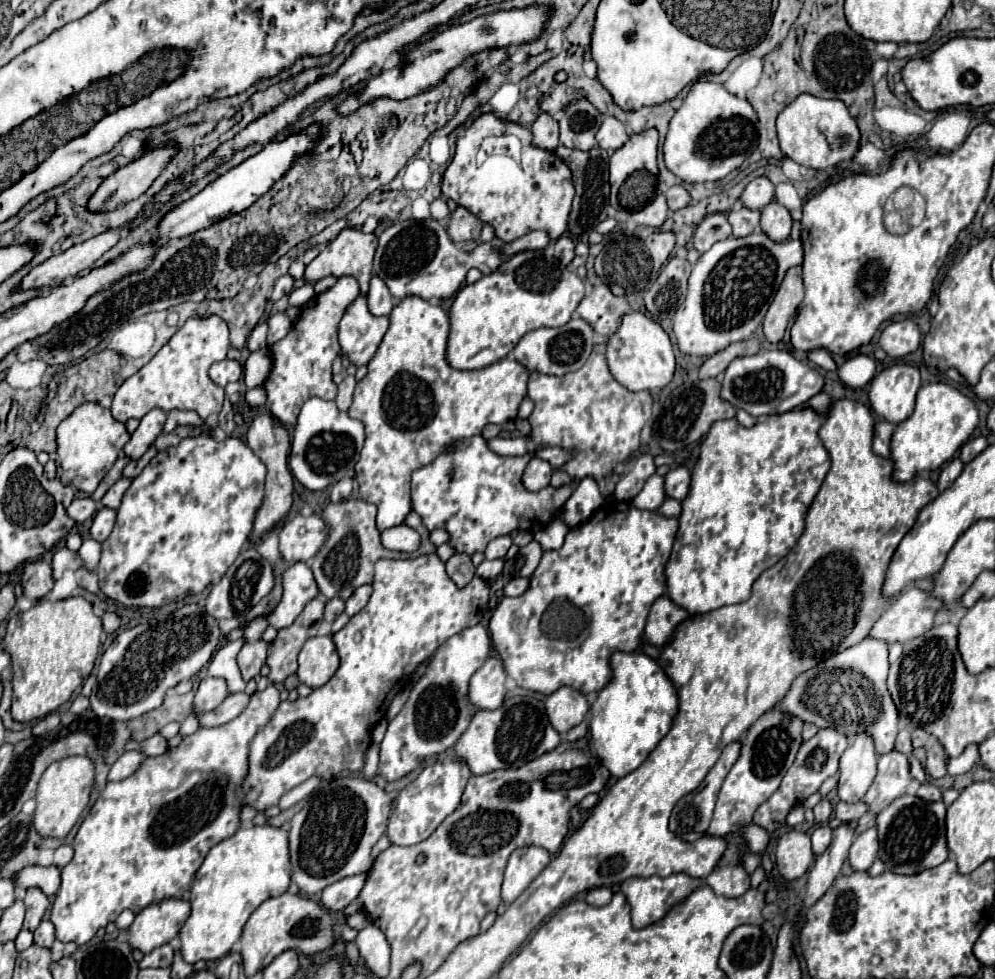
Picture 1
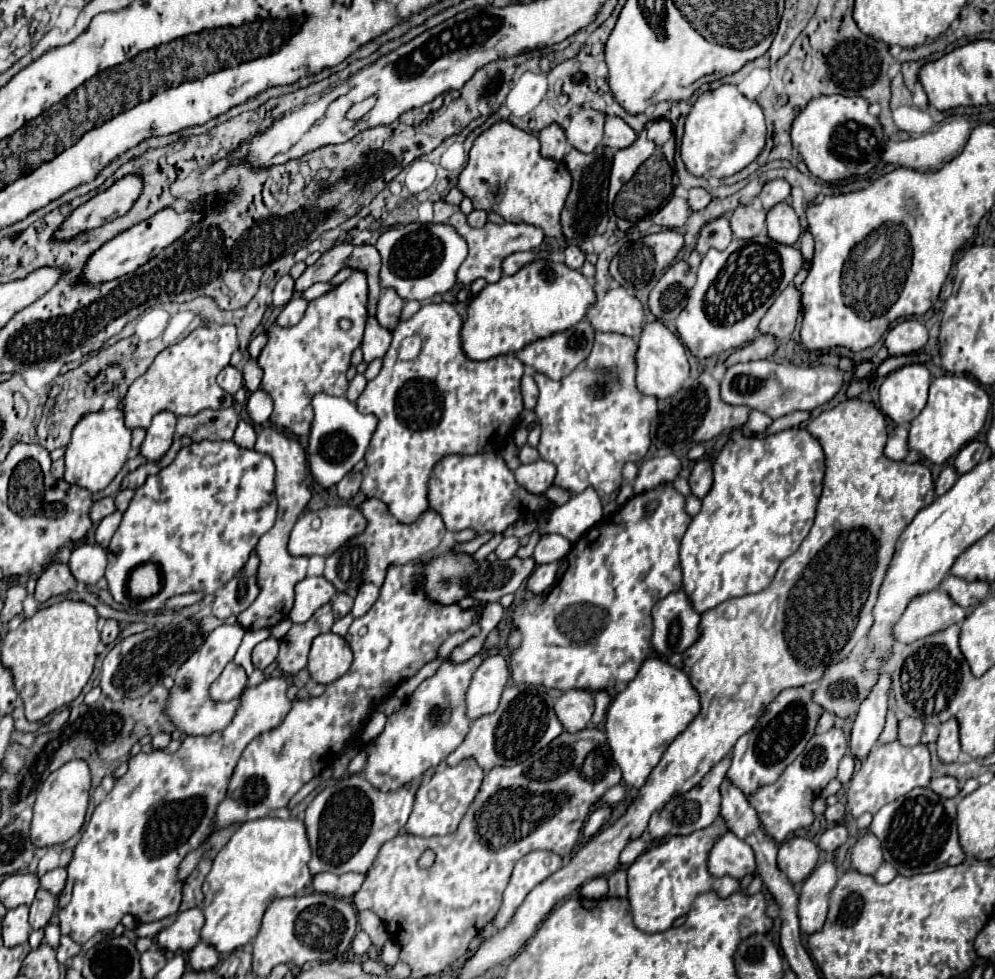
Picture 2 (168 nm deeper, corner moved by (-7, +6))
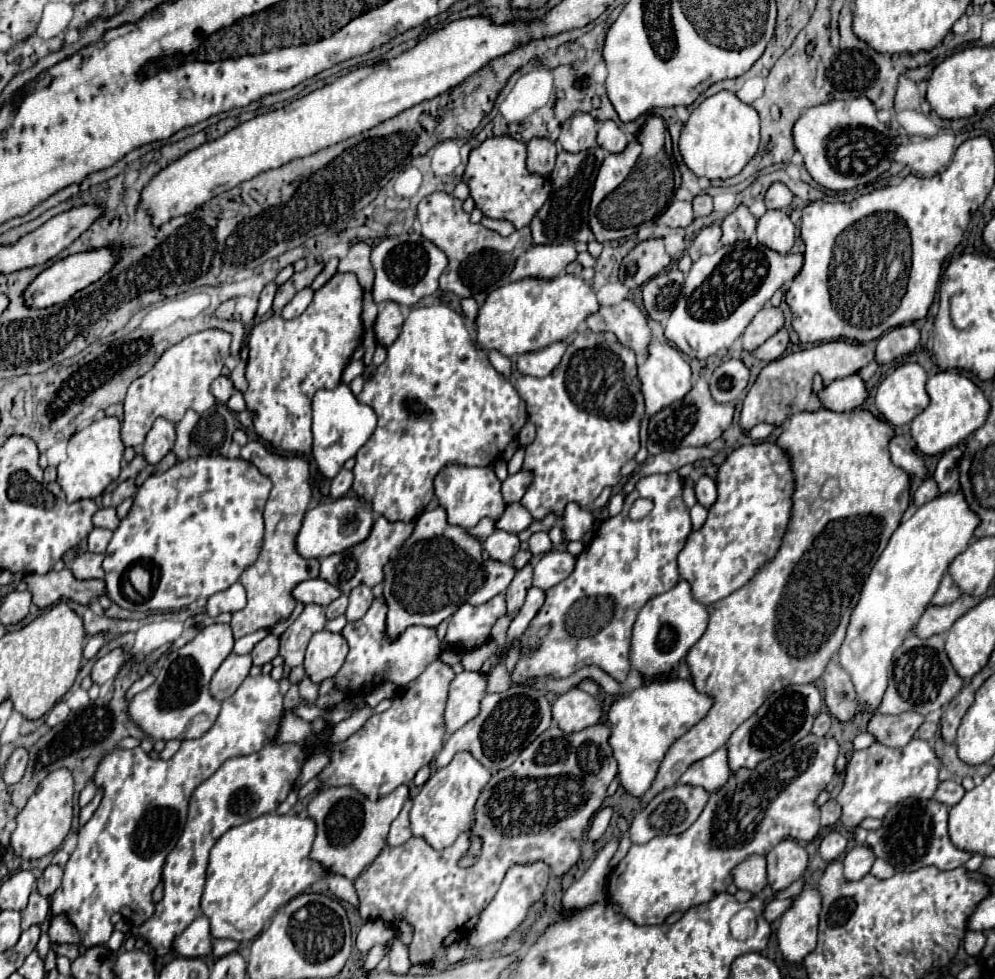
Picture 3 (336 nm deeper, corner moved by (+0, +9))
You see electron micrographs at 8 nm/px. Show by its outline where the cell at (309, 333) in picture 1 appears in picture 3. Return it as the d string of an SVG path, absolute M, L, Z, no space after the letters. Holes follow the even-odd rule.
M337 272L323 288L315 292L309 308L293 320L283 320L279 314L269 316L265 322L257 324L249 336L249 360L247 360L247 382L249 388L243 394L247 410L253 412L253 430L259 438L269 442L275 450L289 454L311 454L313 434L311 434L311 398L321 388L335 388L341 382L341 374L349 364L355 348L363 340L363 288L359 286L355 274Z

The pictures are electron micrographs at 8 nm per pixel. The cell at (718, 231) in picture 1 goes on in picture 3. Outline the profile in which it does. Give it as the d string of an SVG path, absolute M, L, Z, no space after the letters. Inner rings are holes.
M711 224L711 226L705 226L695 236L695 240L689 246L689 256L693 262L697 262L703 254L713 254L719 246L721 246L721 228L719 224Z

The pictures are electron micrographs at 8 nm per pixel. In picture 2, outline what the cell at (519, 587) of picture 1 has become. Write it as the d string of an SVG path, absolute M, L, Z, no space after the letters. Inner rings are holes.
M546 563L546 565L536 565L534 573L528 577L526 591L528 593L542 593L546 587L550 587L556 579L558 563Z

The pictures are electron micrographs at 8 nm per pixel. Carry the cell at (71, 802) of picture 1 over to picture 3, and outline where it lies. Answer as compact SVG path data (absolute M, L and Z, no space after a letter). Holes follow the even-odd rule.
M61 768L51 772L29 798L27 806L17 814L15 830L11 834L11 848L15 856L23 860L37 860L49 852L55 852L71 830L73 818L73 776L69 770Z

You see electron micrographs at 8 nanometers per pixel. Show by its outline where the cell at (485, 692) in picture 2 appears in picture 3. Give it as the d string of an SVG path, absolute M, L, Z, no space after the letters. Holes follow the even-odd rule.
M461 672L455 676L449 688L447 706L443 712L447 736L465 726L479 714L479 702L485 696L487 678L481 672Z

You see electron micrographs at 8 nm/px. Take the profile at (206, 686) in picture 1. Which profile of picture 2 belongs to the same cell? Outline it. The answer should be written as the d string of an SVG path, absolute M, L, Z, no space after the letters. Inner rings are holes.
M228 663L220 677L210 685L210 697L214 701L230 701L246 689L246 673L240 665Z

